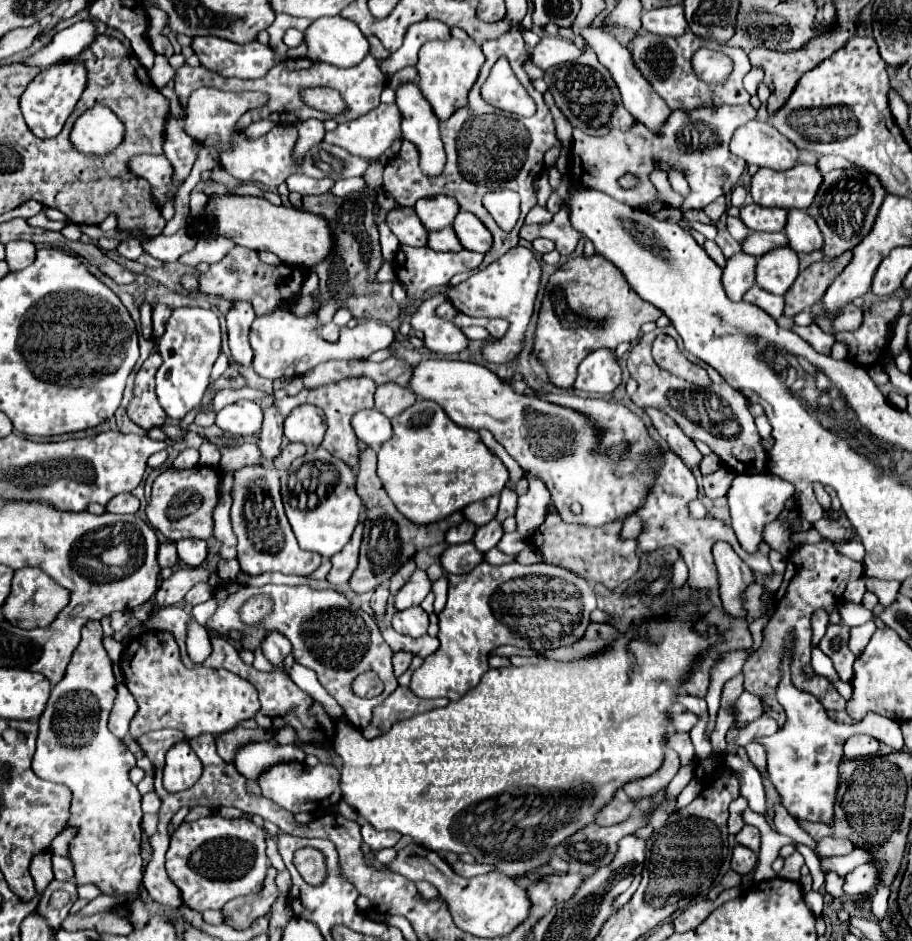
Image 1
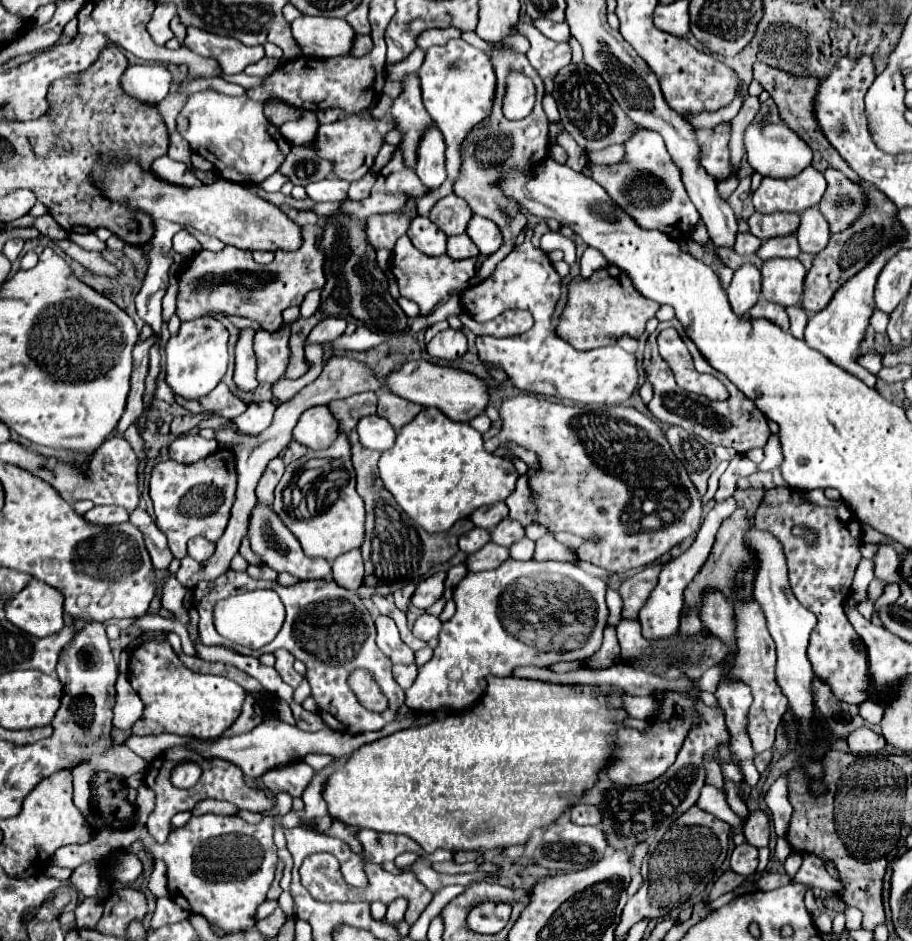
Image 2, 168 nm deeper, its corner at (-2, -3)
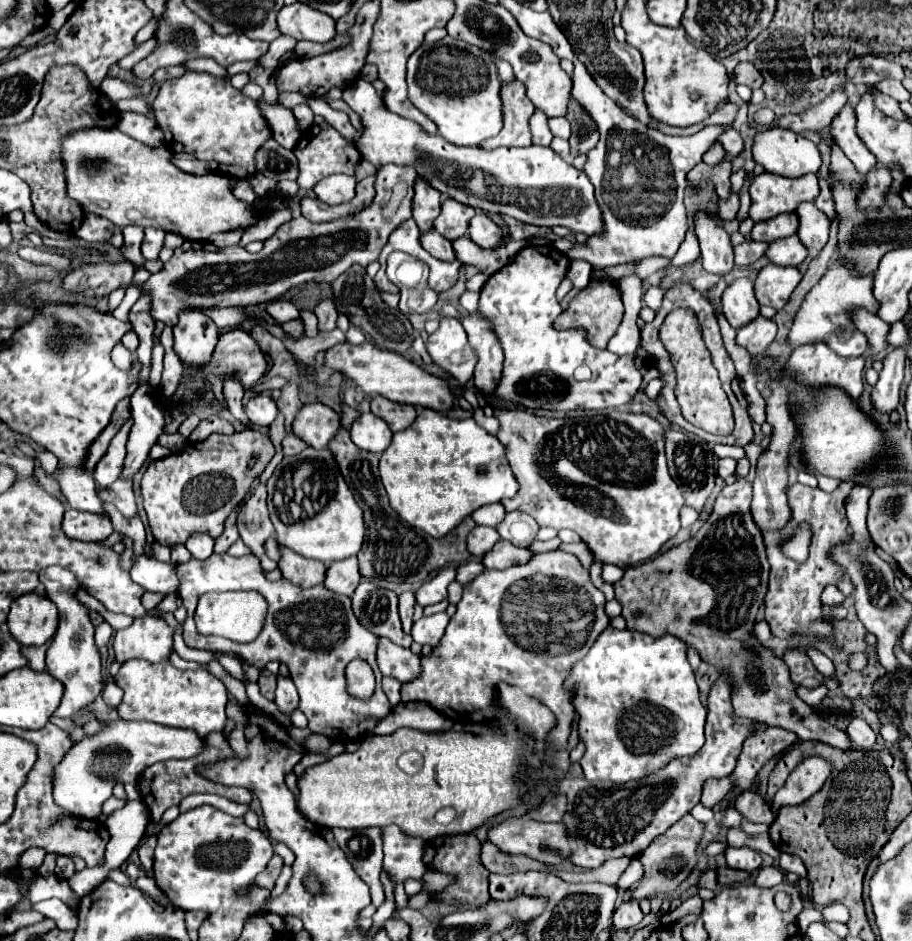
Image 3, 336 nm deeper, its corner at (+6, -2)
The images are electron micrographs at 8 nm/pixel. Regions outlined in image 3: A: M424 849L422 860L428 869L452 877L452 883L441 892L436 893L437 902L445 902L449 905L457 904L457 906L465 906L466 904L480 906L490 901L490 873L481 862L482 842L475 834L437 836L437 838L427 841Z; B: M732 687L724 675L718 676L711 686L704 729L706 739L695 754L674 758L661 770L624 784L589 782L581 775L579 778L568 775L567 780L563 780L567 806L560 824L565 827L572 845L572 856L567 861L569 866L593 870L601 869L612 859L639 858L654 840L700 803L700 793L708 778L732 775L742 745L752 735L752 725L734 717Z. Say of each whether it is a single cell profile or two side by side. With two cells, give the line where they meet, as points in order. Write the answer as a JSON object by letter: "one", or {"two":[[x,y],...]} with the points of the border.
{"A":"one","B":"one"}

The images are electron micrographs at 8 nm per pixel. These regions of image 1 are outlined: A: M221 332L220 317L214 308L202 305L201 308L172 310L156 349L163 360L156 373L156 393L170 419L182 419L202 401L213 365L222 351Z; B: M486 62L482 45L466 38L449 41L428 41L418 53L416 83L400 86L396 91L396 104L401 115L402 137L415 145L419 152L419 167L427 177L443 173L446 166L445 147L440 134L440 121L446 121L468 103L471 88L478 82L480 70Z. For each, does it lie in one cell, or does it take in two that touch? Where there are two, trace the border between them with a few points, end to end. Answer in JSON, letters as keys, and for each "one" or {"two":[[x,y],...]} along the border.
{"A":"one","B":{"two":[[416,82],[420,93],[430,105],[434,115],[440,120]]}}

